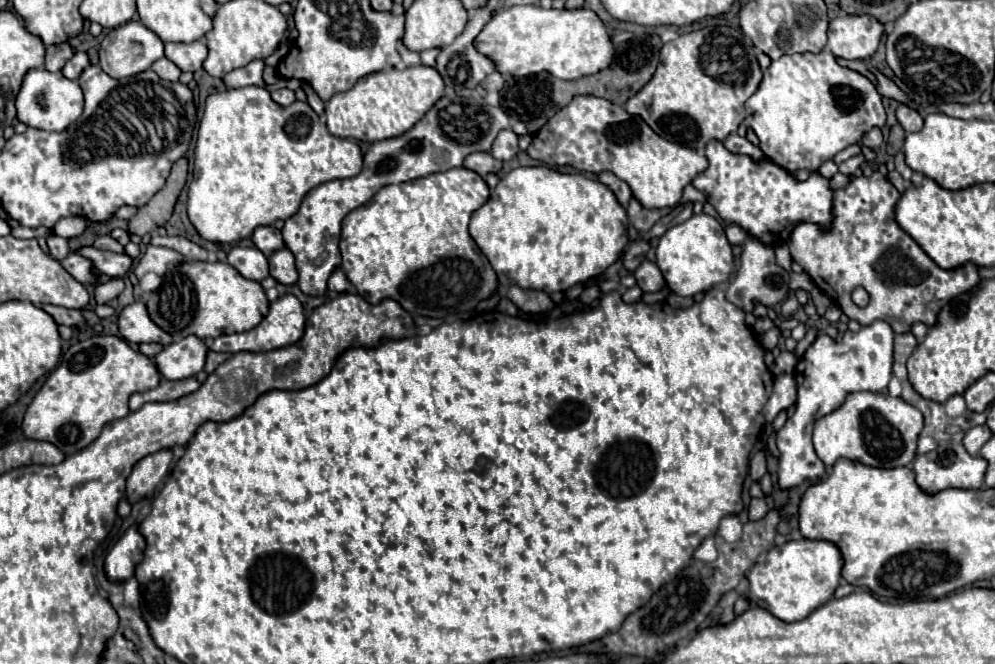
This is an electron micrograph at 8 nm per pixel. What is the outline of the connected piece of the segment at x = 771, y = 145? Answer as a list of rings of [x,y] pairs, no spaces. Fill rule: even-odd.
[[[825,49],[821,53],[793,53],[773,61],[763,75],[757,93],[747,101],[747,125],[757,133],[763,153],[787,171],[815,171],[821,163],[833,159],[835,153],[861,141],[871,127],[885,125],[885,109],[875,85],[857,71],[841,67],[835,55]]]

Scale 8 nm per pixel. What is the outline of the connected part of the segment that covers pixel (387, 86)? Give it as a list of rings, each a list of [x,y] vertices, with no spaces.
[[[415,65],[407,69],[391,67],[365,75],[355,83],[353,89],[337,93],[327,101],[327,129],[335,137],[367,143],[403,135],[443,97],[443,87],[445,85],[441,75],[433,67],[425,65]]]

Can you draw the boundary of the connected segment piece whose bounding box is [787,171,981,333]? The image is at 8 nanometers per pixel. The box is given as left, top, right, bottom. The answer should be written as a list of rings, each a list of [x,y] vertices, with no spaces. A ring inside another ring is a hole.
[[[873,171],[873,175],[857,177],[847,187],[833,193],[831,223],[823,229],[817,223],[799,223],[791,237],[789,249],[795,263],[799,263],[813,283],[825,291],[839,309],[849,317],[865,325],[865,321],[887,321],[895,333],[909,333],[915,323],[933,327],[939,321],[941,309],[953,299],[975,285],[979,285],[979,269],[973,263],[965,263],[959,269],[941,269],[895,221],[895,203],[901,193],[893,183]],[[855,287],[867,289],[871,301],[865,309],[859,309],[851,301]]]

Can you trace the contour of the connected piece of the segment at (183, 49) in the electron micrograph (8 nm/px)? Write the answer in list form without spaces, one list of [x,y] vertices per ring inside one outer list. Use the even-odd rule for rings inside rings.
[[[205,41],[193,43],[165,43],[165,57],[171,59],[181,71],[199,71],[205,57],[207,45]]]

